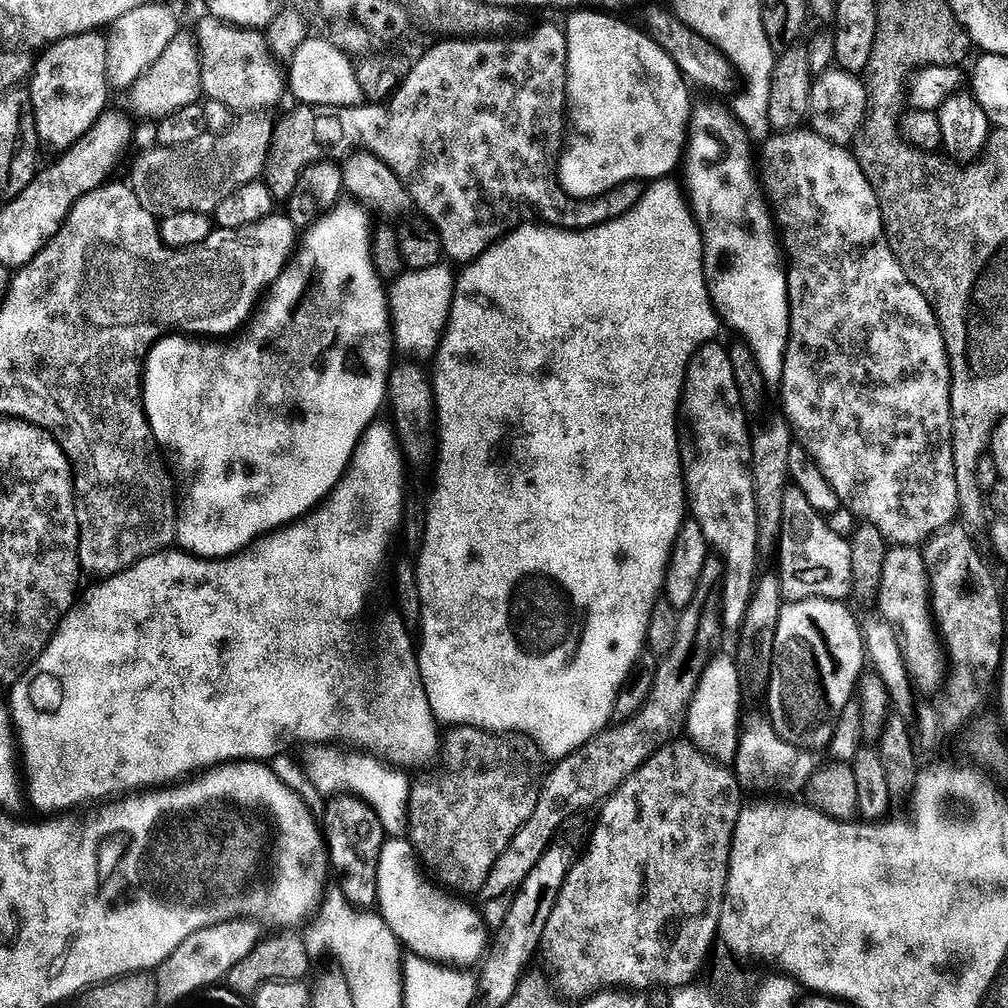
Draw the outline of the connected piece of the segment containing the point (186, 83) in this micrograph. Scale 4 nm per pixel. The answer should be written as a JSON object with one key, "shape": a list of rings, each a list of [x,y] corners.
{"shape":[[[186,30],[179,31],[178,35],[164,48],[161,57],[131,85],[132,93],[128,96],[129,110],[127,109],[127,111],[133,117],[141,116],[144,119],[141,121],[156,120],[155,122],[160,122],[164,117],[173,116],[186,106],[201,103],[205,91],[200,61],[200,46],[197,37],[193,33],[191,36]]]}

